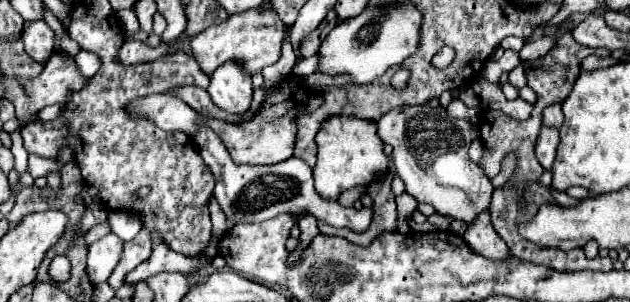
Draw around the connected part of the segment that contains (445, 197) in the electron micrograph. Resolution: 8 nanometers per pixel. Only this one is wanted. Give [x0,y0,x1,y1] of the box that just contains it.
[376,105,494,227]

